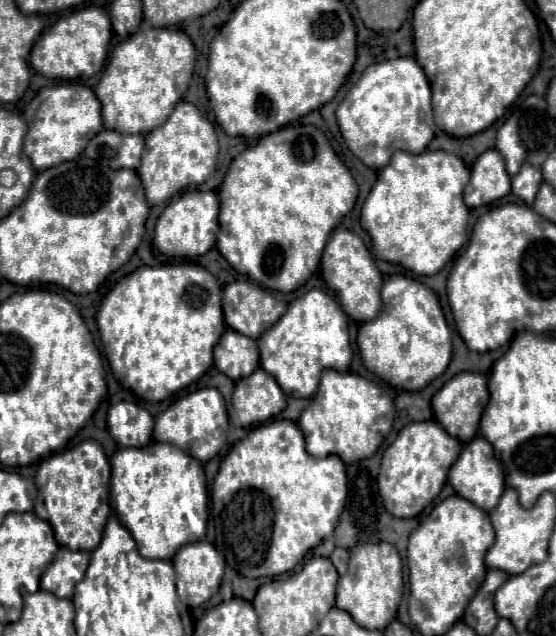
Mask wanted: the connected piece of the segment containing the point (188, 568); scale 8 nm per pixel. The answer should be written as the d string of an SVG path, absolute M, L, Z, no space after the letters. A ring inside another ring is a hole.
M210 542L184 544L172 558L172 564L182 604L200 606L218 592L224 574L224 558Z

